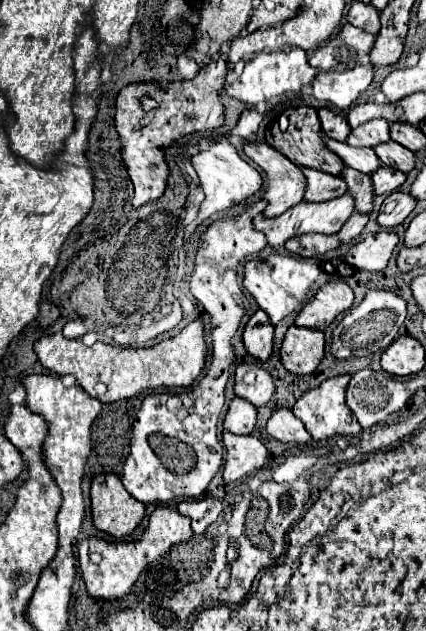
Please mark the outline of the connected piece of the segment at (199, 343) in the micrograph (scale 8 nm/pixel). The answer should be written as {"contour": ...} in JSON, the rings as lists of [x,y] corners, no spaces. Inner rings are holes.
{"contour":[[[196,319],[186,325],[176,337],[160,341],[158,345],[132,349],[132,347],[114,347],[106,343],[94,343],[86,347],[80,339],[66,339],[62,333],[44,335],[34,343],[34,353],[38,361],[48,371],[56,375],[74,375],[78,385],[92,397],[102,403],[114,403],[120,399],[128,399],[142,391],[154,391],[158,387],[188,387],[202,371],[206,361],[206,341],[202,321]],[[96,385],[106,385],[106,391],[100,393]]]}

